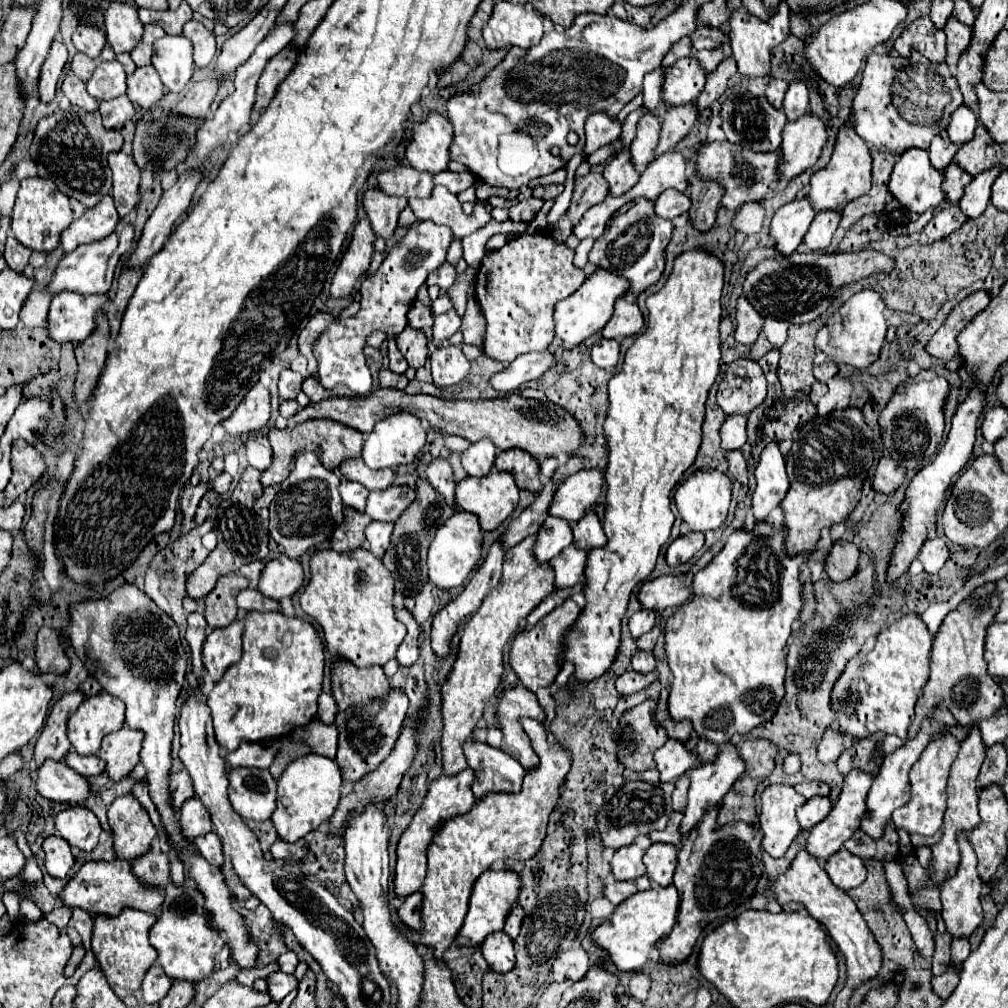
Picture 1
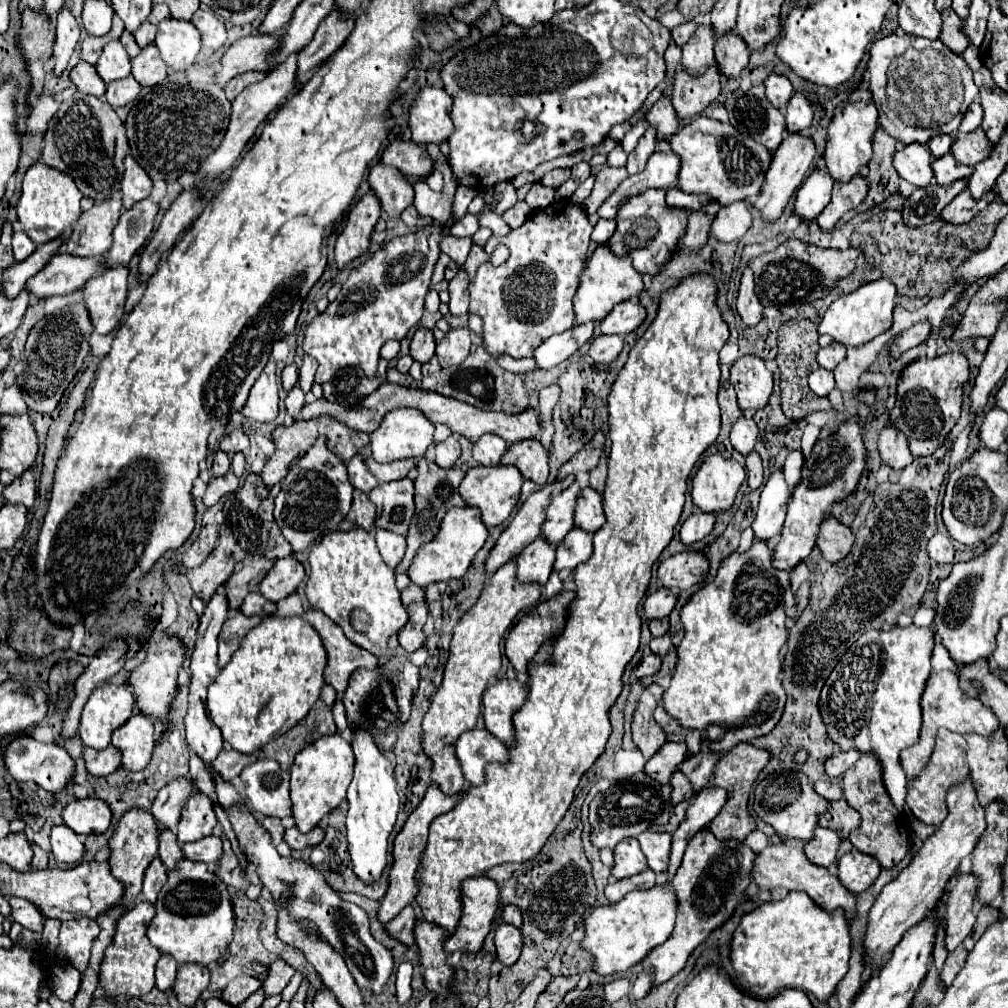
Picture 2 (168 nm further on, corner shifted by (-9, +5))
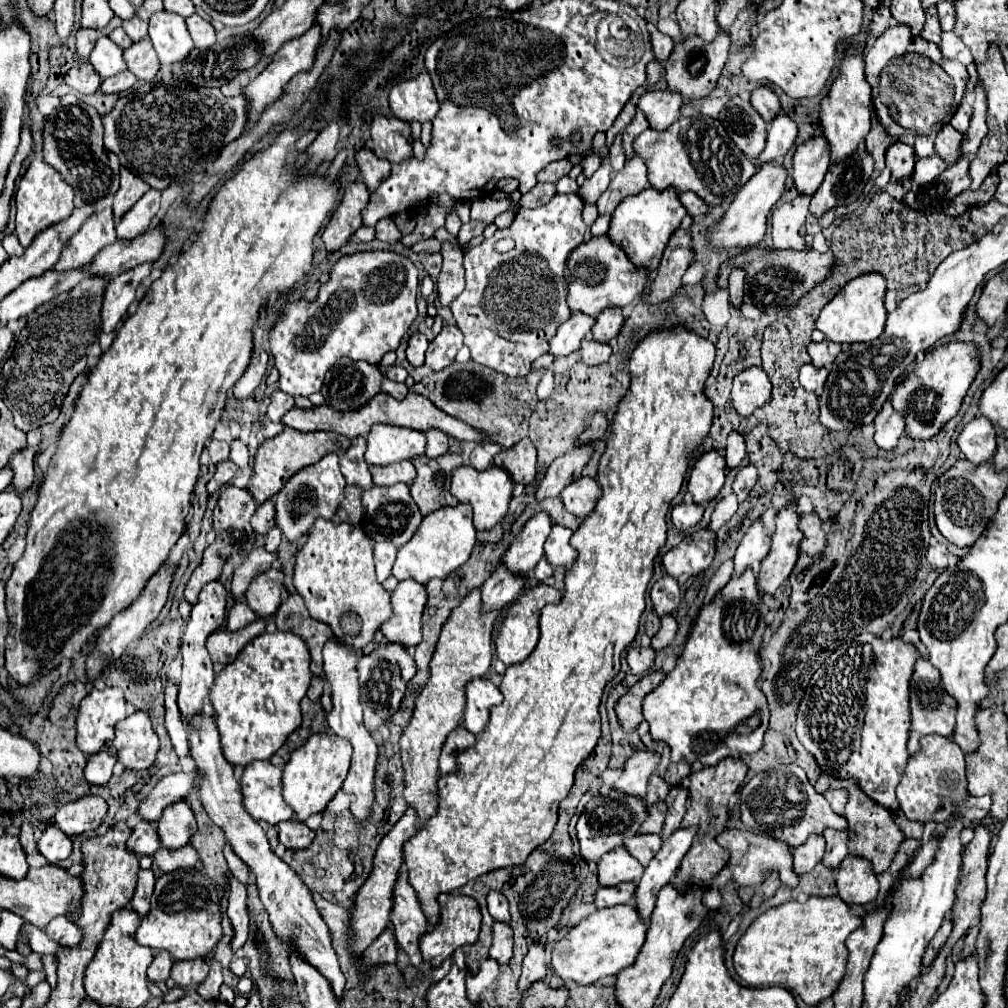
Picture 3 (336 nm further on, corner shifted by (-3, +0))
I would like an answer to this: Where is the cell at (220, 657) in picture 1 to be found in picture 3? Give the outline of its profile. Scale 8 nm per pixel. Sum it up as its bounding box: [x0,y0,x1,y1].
[206,619,264,665]

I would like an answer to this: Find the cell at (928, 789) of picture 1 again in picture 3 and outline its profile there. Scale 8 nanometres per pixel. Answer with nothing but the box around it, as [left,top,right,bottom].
[896,735,990,823]

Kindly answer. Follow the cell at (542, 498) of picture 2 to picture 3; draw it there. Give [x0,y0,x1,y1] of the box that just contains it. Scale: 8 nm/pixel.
[536,445,592,501]

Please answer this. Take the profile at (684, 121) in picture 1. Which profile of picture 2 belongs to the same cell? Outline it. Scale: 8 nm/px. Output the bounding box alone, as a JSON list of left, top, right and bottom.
[672,64,722,118]

